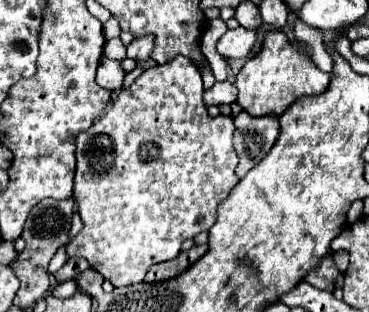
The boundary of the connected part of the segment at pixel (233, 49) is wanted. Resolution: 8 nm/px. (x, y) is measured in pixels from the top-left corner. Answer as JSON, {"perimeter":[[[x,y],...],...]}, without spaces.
{"perimeter":[[[237,26],[233,30],[227,30],[219,38],[217,52],[223,58],[245,58],[245,56],[249,56],[253,44],[255,44],[255,30],[247,30],[243,26]]]}

